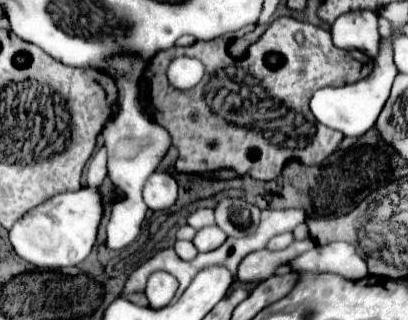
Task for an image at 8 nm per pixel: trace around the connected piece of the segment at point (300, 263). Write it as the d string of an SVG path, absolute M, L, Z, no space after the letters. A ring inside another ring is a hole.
M330 242L326 246L314 246L312 250L292 260L292 270L326 270L342 274L350 280L358 280L368 274L366 262L348 242Z

